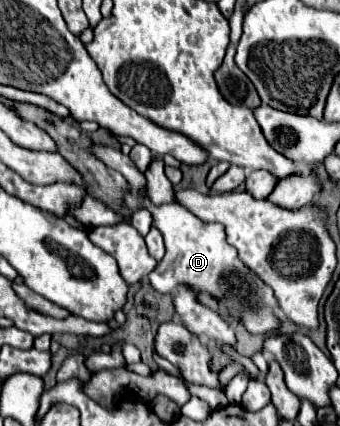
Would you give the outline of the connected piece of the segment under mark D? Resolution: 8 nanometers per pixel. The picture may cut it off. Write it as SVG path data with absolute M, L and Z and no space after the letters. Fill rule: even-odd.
M135 189L123 195L123 205L131 213L147 209L153 217L151 225L155 225L155 229L159 229L165 239L167 253L163 261L159 261L157 267L147 275L155 291L173 293L177 283L185 283L197 291L209 291L223 305L227 303L231 315L241 317L249 333L267 335L279 329L279 319L273 313L273 309L277 307L273 291L265 283L261 283L261 279L251 269L243 267L235 247L231 247L225 239L225 227L221 223L199 221L189 209L179 203L153 205L147 195L141 199Z

